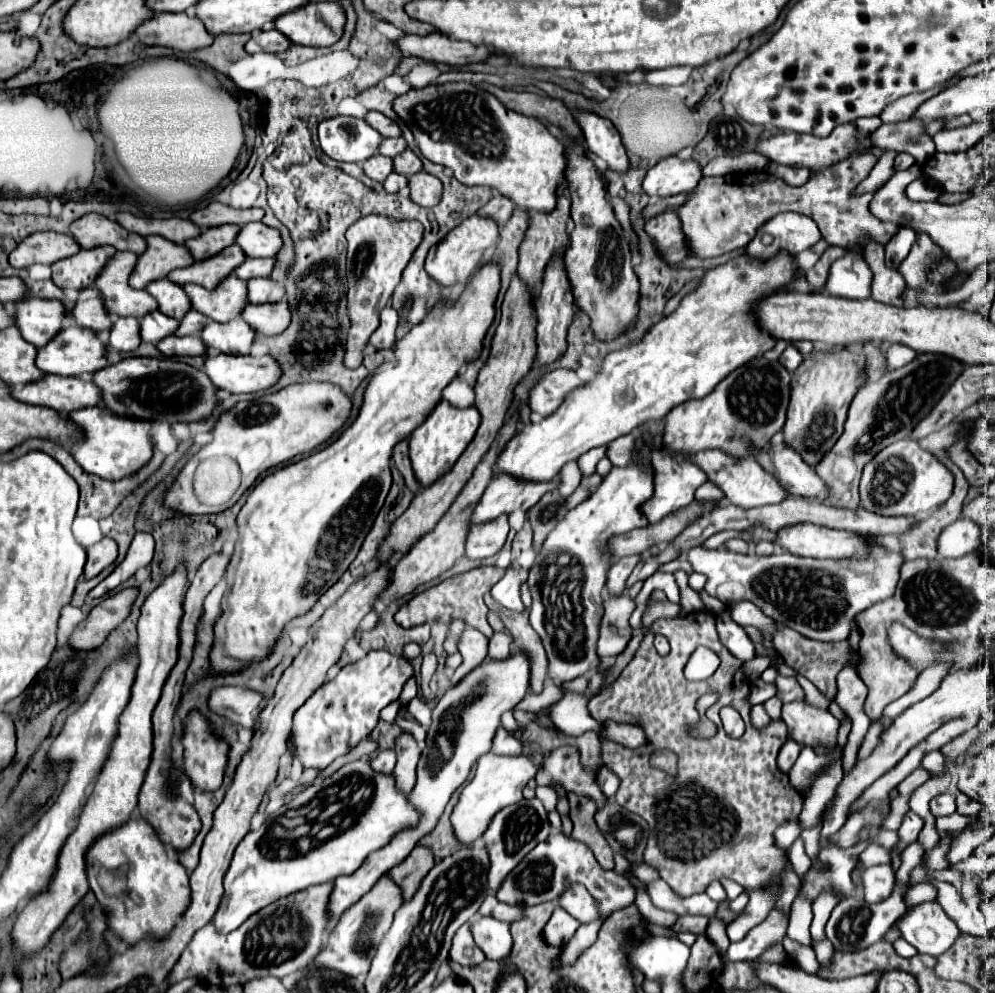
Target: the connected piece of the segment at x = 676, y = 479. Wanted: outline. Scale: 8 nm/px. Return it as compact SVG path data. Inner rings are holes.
M664 451L652 453L652 467L654 467L654 495L642 505L642 511L650 523L656 523L662 517L690 505L694 501L694 491L706 481L706 473L702 473L702 469L698 469L692 461L686 461L680 455L668 455Z

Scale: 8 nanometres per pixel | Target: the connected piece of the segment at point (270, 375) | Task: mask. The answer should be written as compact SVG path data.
M268 354L254 356L246 355L210 355L202 367L212 383L218 389L230 393L256 393L270 389L282 377L282 369L278 361Z

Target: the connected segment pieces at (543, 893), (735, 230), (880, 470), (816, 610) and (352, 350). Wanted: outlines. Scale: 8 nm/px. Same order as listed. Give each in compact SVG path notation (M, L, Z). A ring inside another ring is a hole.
M556 833L556 835L548 835L548 839L540 841L520 863L516 869L512 869L512 873L506 877L506 881L502 883L502 887L498 889L496 897L508 905L520 905L520 907L532 907L544 901L554 901L572 881L578 881L582 885L586 885L588 893L594 897L594 901L598 901L601 918L590 923L582 923L576 931L576 935L568 941L568 945L564 947L562 953L562 961L572 963L574 957L578 957L588 945L592 945L596 941L598 929L601 928L602 922L614 913L620 907L628 907L634 903L638 887L632 885L632 881L628 881L626 877L622 877L620 873L614 871L606 871L598 865L596 857L592 855L592 849L564 833Z
M872 153L854 155L842 163L814 173L806 181L806 185L800 187L792 187L768 171L746 171L730 173L724 177L704 177L698 189L694 191L694 197L678 209L688 245L694 257L720 257L724 253L748 245L760 225L784 211L800 213L814 219L818 229L822 231L822 237L830 245L862 245L866 243L868 235L872 235L874 241L886 245L898 233L900 227L896 227L894 223L884 223L870 213L868 205L872 201L872 193L852 197L852 189L864 177L868 177L874 163L876 157Z
M902 439L884 447L862 471L860 505L878 515L918 515L948 501L954 489L954 475L922 449L918 441Z
M870 543L868 555L864 559L806 559L806 557L794 557L790 553L770 555L770 557L758 557L754 553L738 555L726 549L704 549L694 547L690 549L684 559L688 559L694 567L694 571L704 573L708 577L708 583L704 591L710 597L716 597L720 601L752 601L758 609L762 609L768 617L776 619L782 625L788 625L790 629L798 631L800 635L816 641L840 641L850 635L852 621L856 613L868 609L876 601L884 601L892 597L898 579L900 579L900 567L904 563L900 553L892 553L878 543Z
M368 215L356 221L348 231L348 255L346 255L346 281L348 281L348 317L350 331L346 339L344 367L356 369L362 365L362 351L380 323L380 309L388 305L392 291L400 283L400 275L408 265L412 253L422 241L422 229L418 221L394 221L384 215Z

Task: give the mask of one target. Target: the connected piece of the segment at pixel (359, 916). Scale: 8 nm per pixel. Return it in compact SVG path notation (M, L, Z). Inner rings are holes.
M382 875L376 881L376 885L360 901L356 901L352 907L348 907L340 915L338 925L330 931L330 935L326 939L326 947L316 957L316 965L326 965L326 967L342 971L350 977L356 977L360 973L368 973L370 971L370 957L374 957L380 941L384 939L386 931L392 925L394 913L400 909L402 903L404 903L402 889L388 875Z

